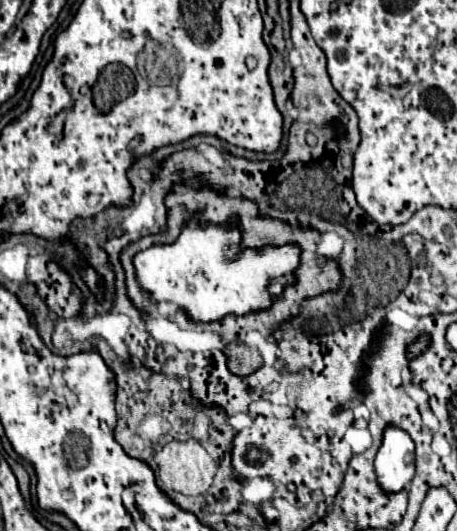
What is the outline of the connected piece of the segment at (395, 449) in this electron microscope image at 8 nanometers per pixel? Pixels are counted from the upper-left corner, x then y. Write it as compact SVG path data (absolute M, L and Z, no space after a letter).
M387 426L375 458L375 472L385 492L399 492L415 474L415 442L399 426Z

